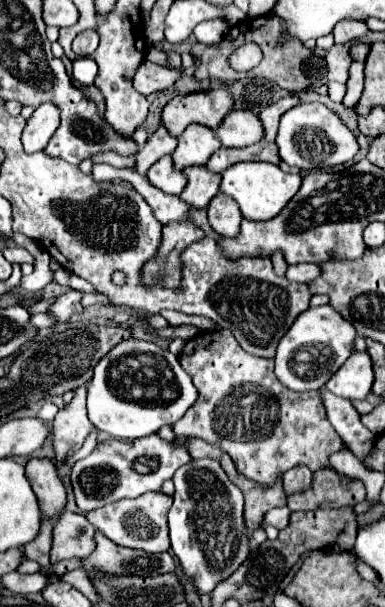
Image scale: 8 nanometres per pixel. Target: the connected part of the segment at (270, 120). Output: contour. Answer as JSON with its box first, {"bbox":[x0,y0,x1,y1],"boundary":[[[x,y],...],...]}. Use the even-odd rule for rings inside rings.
{"bbox":[259,96,299,142],"boundary":[[[287,96],[287,98],[281,98],[279,102],[267,106],[259,118],[263,122],[263,128],[265,128],[265,140],[267,142],[275,142],[275,136],[277,136],[277,126],[279,126],[279,118],[291,110],[293,106],[299,104],[299,98],[297,96]]]}

